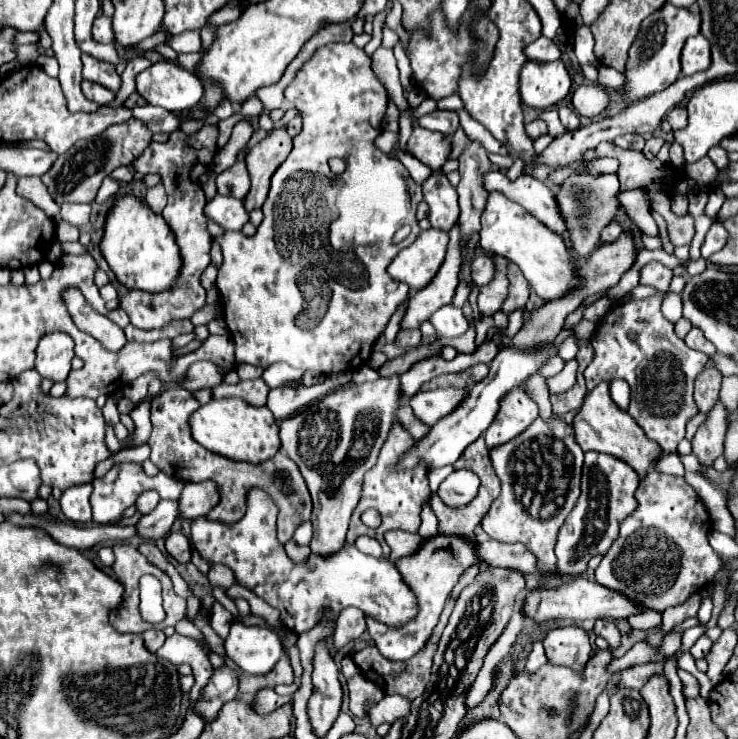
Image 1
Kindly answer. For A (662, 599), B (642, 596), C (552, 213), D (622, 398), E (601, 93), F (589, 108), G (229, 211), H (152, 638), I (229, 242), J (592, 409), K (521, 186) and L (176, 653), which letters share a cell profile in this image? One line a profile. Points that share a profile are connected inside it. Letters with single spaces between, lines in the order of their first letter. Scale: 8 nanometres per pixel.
A B
C K
D
E F
G
H
I
J
L

